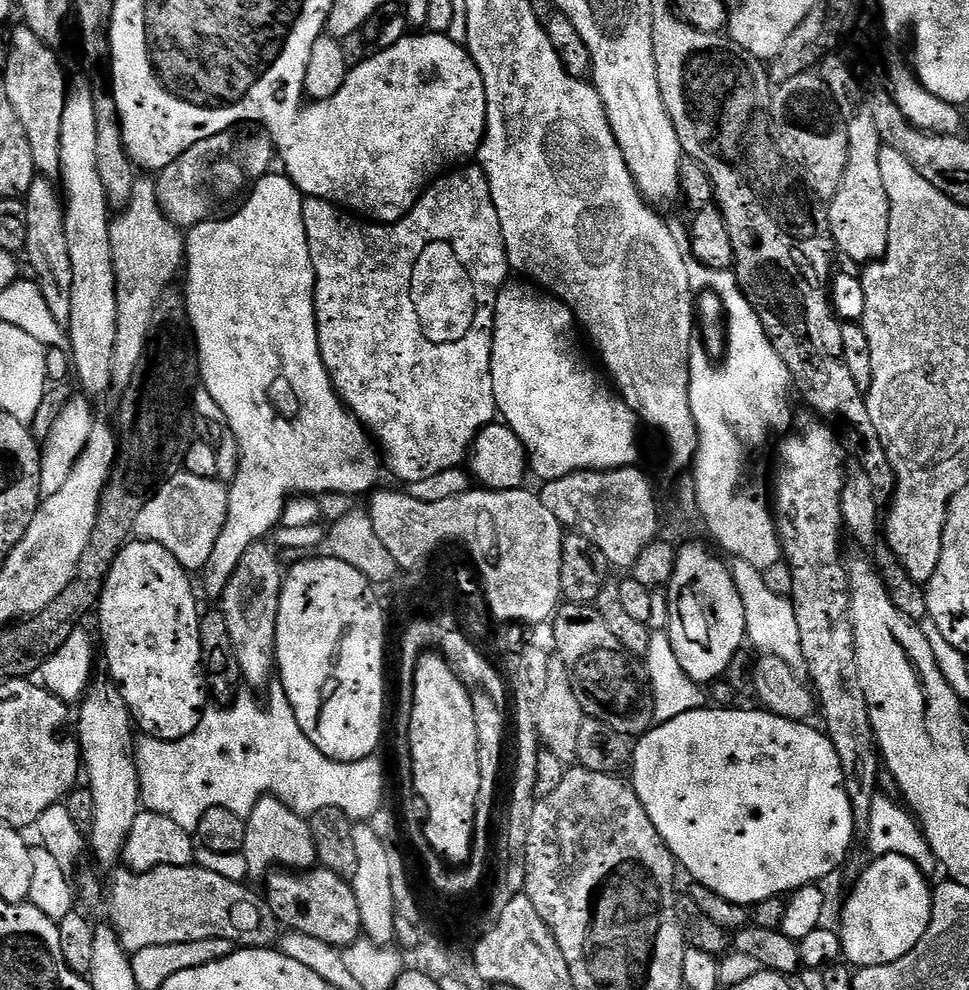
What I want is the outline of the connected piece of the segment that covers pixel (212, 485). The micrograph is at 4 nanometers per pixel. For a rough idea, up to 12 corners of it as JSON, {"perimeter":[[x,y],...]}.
{"perimeter":[[172,474],[135,535],[185,572],[210,562],[228,517],[216,478]]}

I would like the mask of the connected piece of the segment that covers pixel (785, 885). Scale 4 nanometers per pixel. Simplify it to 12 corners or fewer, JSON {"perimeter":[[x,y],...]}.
{"perimeter":[[705,706],[630,783],[695,883],[755,906],[852,848],[811,723]]}

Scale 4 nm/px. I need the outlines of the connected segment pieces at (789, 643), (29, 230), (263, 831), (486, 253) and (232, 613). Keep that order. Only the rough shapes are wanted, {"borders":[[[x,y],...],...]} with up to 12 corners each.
{"borders":[[[733,559],[746,640],[794,669],[804,664],[796,604],[763,572]],[[38,178],[24,200],[26,246],[42,298],[70,322],[74,270],[64,201]],[[276,796],[246,819],[250,875],[317,863],[311,823]],[[483,168],[304,201],[322,362],[405,485],[498,416]],[[251,544],[218,604],[243,683],[277,671],[284,585],[277,553]]]}

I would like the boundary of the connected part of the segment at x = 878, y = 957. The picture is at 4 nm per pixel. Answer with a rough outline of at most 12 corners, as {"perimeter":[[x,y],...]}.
{"perimeter":[[877,856],[843,901],[843,959],[910,954],[933,889],[910,858]]}

